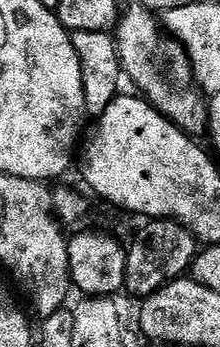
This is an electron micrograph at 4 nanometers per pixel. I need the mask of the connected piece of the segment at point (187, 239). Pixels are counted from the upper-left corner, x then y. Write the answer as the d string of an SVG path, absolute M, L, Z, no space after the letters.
M147 220L146 226L139 231L134 237L134 242L129 242L126 250L126 283L125 292L131 293L137 299L145 299L152 296L153 293L163 289L170 281L177 281L183 276L182 273L191 268L194 264L195 257L200 252L200 242L194 237L192 231L186 230L176 221L165 220Z

